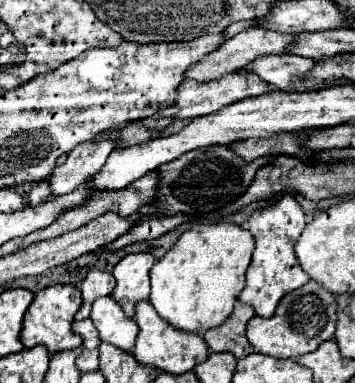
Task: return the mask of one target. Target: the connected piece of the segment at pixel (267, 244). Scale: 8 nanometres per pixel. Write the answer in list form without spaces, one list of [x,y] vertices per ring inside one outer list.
[[[287,193],[277,203],[253,211],[253,215],[247,221],[247,229],[255,237],[255,251],[253,251],[251,265],[247,269],[247,283],[239,299],[251,305],[257,315],[271,317],[283,295],[287,295],[289,291],[309,281],[309,275],[301,269],[295,249],[293,249],[299,235],[305,229],[305,213],[301,205],[295,201],[295,197]]]

